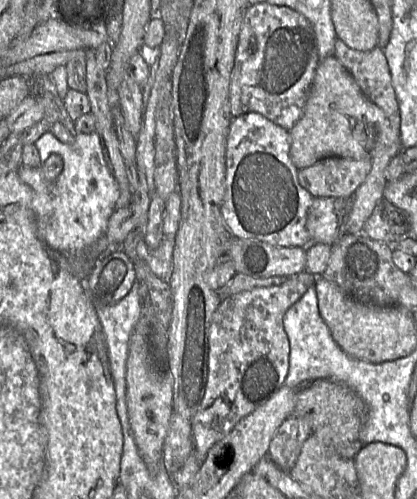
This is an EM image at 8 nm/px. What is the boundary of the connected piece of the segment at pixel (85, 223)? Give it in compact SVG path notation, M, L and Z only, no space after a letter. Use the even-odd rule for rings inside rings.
M47 131L34 145L42 165L51 154L58 154L63 160L63 170L53 184L44 180L42 167L21 165L18 170L20 179L33 192L32 209L37 232L42 240L48 240L52 246L79 256L104 236L120 195L118 183L106 163L100 136L97 132L80 132L73 143L66 144Z

